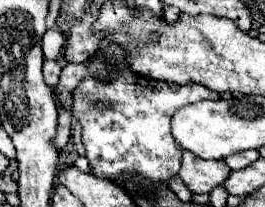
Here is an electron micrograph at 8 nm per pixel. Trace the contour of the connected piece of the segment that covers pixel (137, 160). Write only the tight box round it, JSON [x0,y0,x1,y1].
[75,74,219,184]

